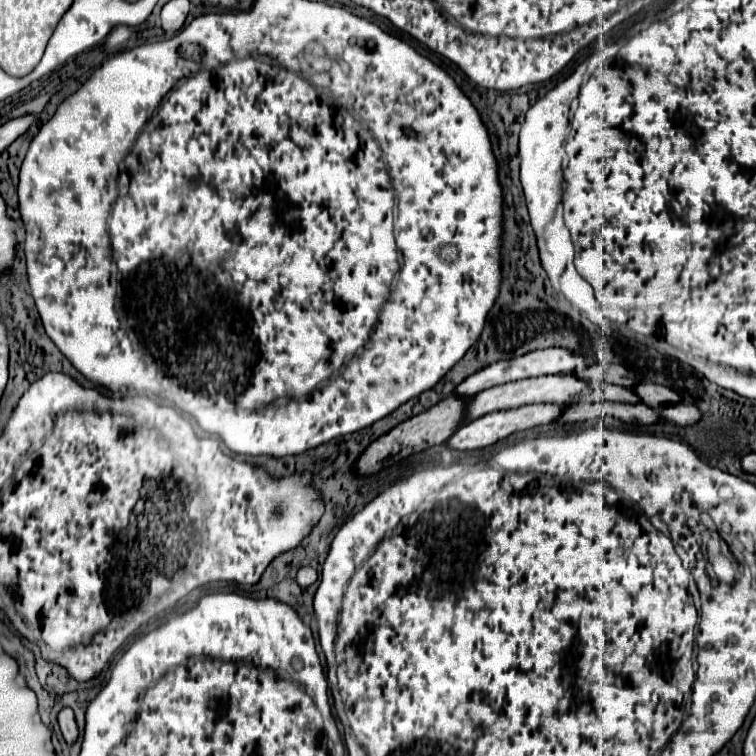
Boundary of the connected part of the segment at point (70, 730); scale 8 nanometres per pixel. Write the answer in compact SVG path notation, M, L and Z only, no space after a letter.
M69 707L61 709L57 721L59 721L59 729L61 729L61 733L63 733L63 739L65 739L69 745L73 745L73 743L77 741L77 737L79 737L79 729L77 729L73 711L71 711Z

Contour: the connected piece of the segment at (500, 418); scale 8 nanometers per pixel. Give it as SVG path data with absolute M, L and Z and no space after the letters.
M541 403L541 405L525 405L525 407L517 407L517 409L511 409L511 411L495 411L495 413L489 413L489 415L483 415L475 421L469 421L465 423L463 427L457 429L457 433L447 441L449 447L453 449L481 449L481 447L487 447L487 445L493 445L495 441L515 433L515 431L523 431L523 429L531 429L535 425L545 425L545 423L553 423L555 419L559 419L563 415L567 407L565 405L557 405L557 403Z

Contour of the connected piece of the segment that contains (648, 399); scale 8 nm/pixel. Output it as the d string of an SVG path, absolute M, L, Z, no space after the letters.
M641 383L635 387L635 393L641 397L641 401L653 409L661 409L667 405L681 403L681 395L677 395L673 389L665 385L655 385L655 383Z

